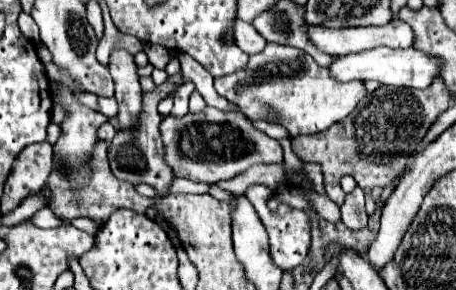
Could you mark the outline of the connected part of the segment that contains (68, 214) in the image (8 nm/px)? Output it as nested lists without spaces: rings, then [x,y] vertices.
[[[96,141],[96,147],[94,147],[94,175],[92,175],[90,187],[86,187],[86,191],[74,191],[74,187],[66,187],[66,179],[62,179],[62,175],[58,175],[58,171],[50,173],[48,185],[50,185],[52,195],[50,195],[50,205],[48,207],[54,215],[58,215],[62,219],[62,223],[70,223],[74,217],[90,217],[92,221],[102,225],[120,207],[128,207],[128,209],[134,209],[136,213],[144,213],[148,207],[154,205],[152,199],[138,195],[130,183],[114,177],[110,165],[108,165],[106,151],[108,151],[108,143],[106,141]]]

